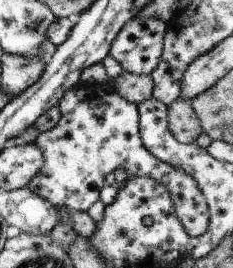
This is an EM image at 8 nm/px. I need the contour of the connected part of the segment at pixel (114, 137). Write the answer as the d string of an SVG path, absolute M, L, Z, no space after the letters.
M101 85L69 87L56 105L59 120L49 130L39 132L33 145L41 152L43 163L25 187L46 199L51 205L74 213L87 211L104 186L107 173L123 169L126 179L139 175L149 177L167 189L175 217L189 237L203 235L208 228L208 208L197 183L183 169L159 161L141 143L138 132L137 106L121 99L112 88Z

